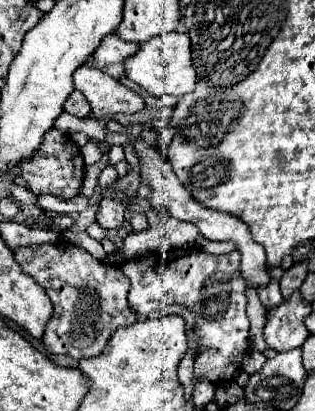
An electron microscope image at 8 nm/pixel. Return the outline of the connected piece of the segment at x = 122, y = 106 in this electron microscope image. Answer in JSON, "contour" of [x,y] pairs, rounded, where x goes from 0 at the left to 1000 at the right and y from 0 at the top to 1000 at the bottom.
{"contour":[[[260,158],[235,178],[235,212],[260,221],[292,260],[298,285],[330,285],[371,275],[438,275],[451,270],[457,241],[419,217],[394,212],[381,197],[324,178],[305,163]]]}

